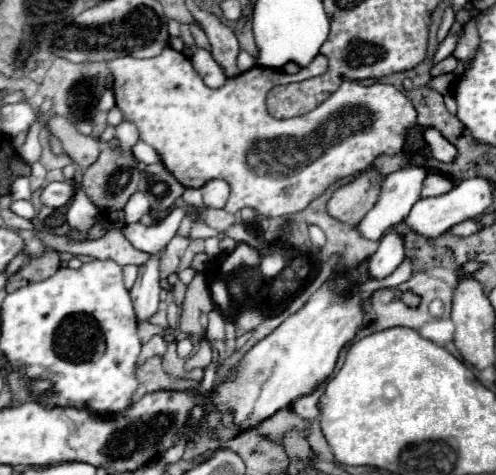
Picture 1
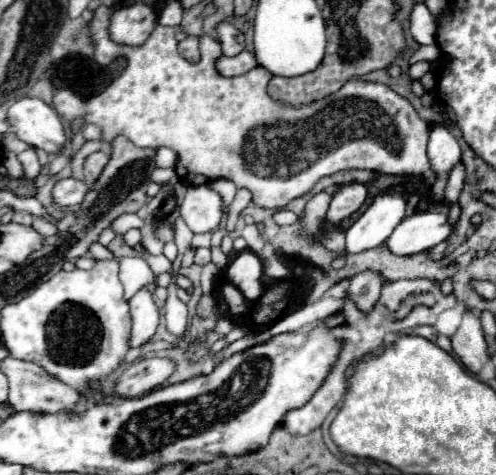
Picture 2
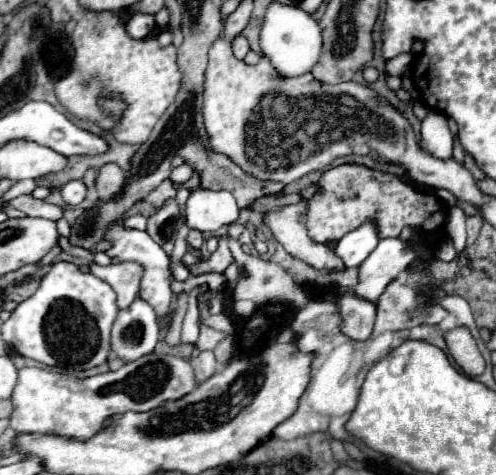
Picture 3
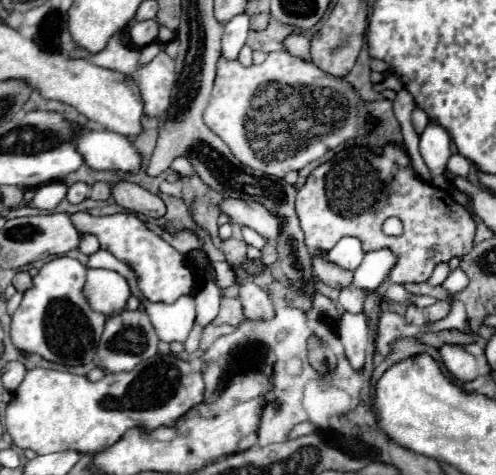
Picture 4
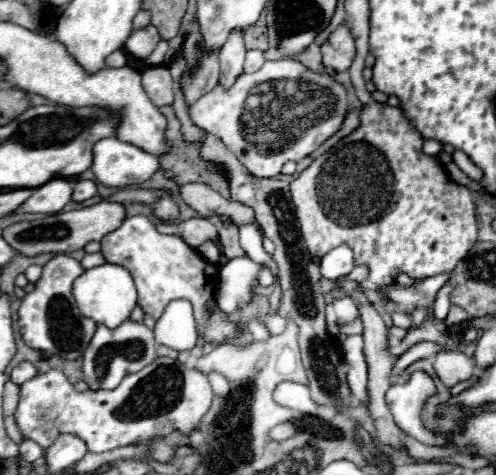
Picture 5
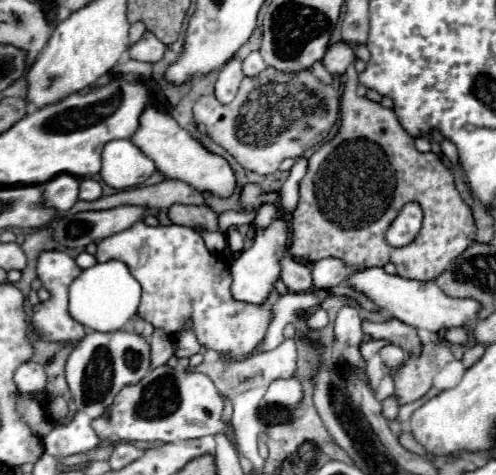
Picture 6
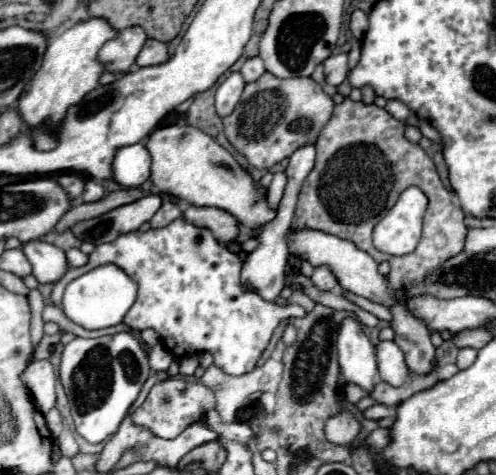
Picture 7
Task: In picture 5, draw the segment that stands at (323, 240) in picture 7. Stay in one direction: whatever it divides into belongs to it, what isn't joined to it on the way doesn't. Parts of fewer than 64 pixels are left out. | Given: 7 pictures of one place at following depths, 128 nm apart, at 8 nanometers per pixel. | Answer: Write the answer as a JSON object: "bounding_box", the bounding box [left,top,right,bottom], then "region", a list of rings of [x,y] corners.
{"bounding_box":[380,274,448,318],"region":[[[448,274],[416,280],[412,286],[400,286],[398,282],[392,282],[388,286],[382,286],[380,292],[394,304],[398,312],[410,314],[410,316],[414,312],[422,312],[426,318],[430,318],[436,302],[436,294],[446,284],[446,280],[448,280]]]}

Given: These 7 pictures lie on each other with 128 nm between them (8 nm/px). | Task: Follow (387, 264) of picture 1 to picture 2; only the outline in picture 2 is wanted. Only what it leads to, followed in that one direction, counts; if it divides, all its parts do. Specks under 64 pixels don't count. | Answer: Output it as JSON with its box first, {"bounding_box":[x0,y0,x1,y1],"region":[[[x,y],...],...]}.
{"bounding_box":[346,272,382,312],"region":[[[362,272],[350,278],[346,296],[358,306],[358,310],[372,312],[374,304],[380,298],[380,288],[382,288],[382,278],[378,272]]]}

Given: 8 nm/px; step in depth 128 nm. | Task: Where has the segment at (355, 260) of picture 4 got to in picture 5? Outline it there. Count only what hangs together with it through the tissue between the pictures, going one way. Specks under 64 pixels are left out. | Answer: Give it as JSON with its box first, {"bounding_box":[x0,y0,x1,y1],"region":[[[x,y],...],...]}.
{"bounding_box":[320,246,354,280],"region":[[[338,246],[320,260],[320,276],[328,280],[346,276],[350,274],[352,268],[354,268],[354,260],[352,260],[352,250],[348,246]]]}

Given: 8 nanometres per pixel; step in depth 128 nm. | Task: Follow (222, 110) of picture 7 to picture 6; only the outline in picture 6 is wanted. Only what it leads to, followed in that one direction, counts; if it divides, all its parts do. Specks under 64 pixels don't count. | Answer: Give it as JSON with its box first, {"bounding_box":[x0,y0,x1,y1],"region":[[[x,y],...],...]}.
{"bounding_box":[214,58,244,104],"region":[[[232,58],[228,64],[224,64],[224,68],[220,68],[220,76],[214,90],[214,96],[218,98],[220,104],[230,104],[236,98],[242,78],[244,72],[242,72],[242,62],[238,58]]]}

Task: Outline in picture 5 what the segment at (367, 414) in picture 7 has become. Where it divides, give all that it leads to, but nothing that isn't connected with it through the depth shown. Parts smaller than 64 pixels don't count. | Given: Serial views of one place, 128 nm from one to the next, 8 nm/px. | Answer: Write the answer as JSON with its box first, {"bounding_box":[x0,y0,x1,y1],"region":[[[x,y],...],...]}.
{"bounding_box":[386,372,444,444],"region":[[[414,372],[408,382],[392,384],[386,392],[386,404],[398,428],[424,444],[442,444],[444,440],[422,428],[420,410],[428,396],[436,392],[434,382],[424,372]]]}

